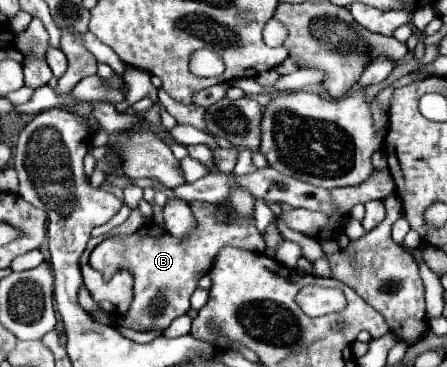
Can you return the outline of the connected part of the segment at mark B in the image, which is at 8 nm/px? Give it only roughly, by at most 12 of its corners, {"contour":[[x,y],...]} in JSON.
{"contour":[[189,201],[185,239],[161,225],[107,237],[91,267],[135,277],[117,319],[165,331],[231,245],[263,251],[253,217],[223,203]]}

